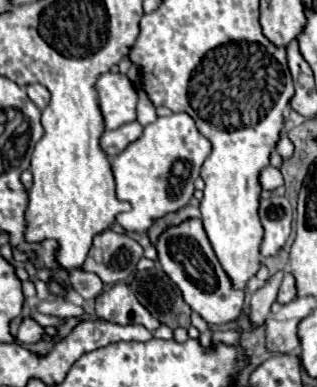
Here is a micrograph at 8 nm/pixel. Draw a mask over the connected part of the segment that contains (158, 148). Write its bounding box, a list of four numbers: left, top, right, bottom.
[111,114,211,234]

